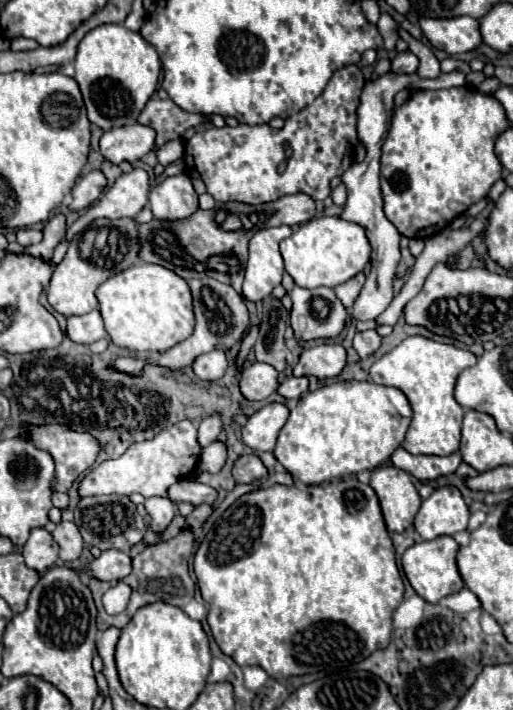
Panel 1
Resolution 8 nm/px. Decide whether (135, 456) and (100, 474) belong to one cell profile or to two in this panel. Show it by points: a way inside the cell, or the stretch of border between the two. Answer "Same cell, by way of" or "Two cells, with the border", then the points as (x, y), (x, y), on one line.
Same cell, by way of (118, 468)

